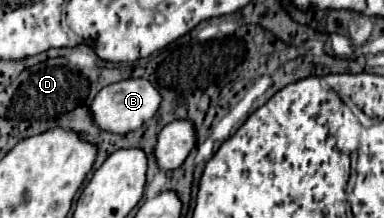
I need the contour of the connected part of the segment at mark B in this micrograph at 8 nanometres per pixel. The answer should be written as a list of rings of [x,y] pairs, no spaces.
[[[126,79],[98,91],[94,101],[90,103],[90,117],[94,119],[94,125],[98,129],[124,135],[128,131],[138,129],[144,121],[152,119],[152,115],[158,111],[160,101],[160,93],[146,79]]]

